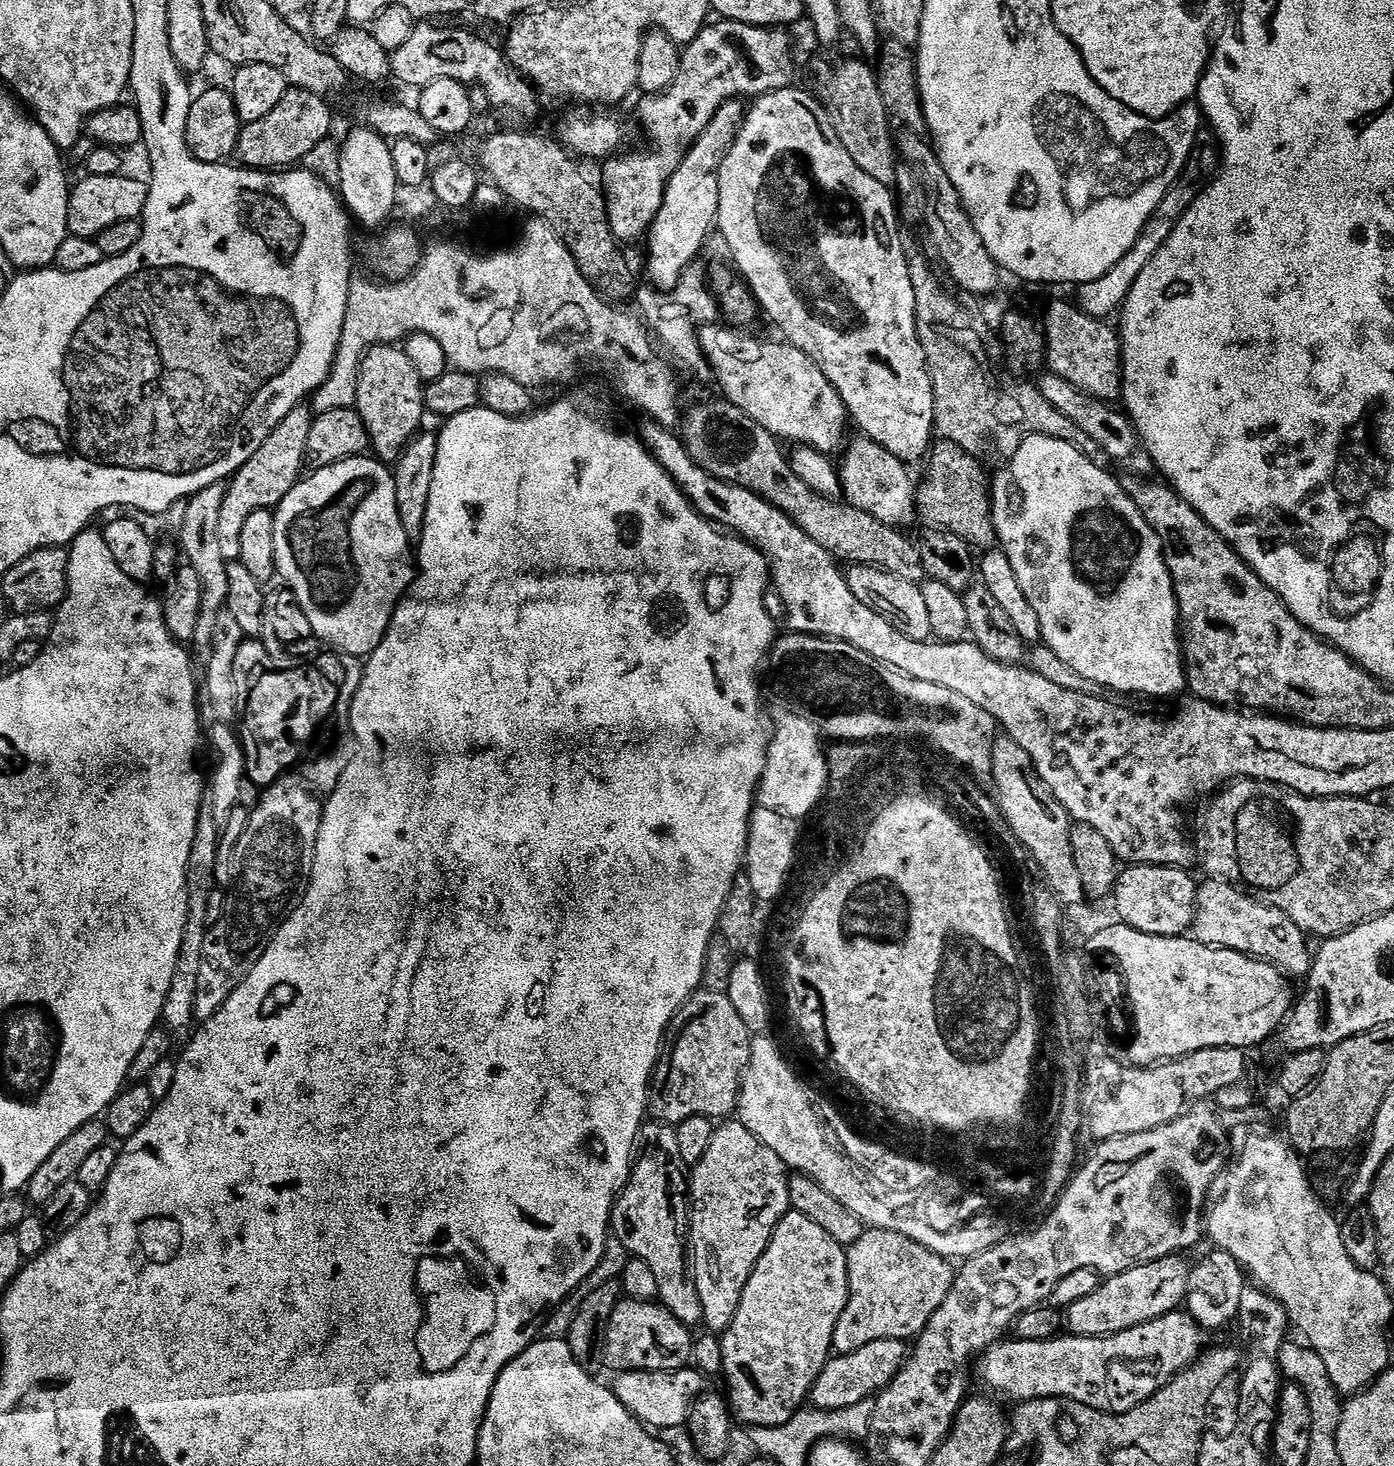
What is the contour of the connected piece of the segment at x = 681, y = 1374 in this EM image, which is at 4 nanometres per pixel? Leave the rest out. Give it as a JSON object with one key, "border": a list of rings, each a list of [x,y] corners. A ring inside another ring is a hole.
{"border":[[[689,1366],[676,1372],[616,1372],[613,1380],[610,1380],[610,1387],[618,1402],[626,1406],[628,1413],[649,1429],[683,1429],[687,1425],[688,1415],[692,1413],[693,1406],[706,1391],[703,1374],[695,1372],[694,1368]]]}

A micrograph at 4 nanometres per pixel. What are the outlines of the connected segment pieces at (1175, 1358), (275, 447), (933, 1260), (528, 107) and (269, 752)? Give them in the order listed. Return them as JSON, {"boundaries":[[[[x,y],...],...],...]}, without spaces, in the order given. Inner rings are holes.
{"boundaries":[[[[1177,1310],[1162,1318],[1154,1318],[1145,1324],[1122,1330],[1117,1336],[1086,1338],[1060,1334],[1055,1339],[1044,1341],[1022,1341],[1017,1338],[1005,1338],[990,1346],[978,1360],[980,1380],[997,1397],[1005,1396],[1015,1402],[1030,1400],[1073,1400],[1090,1406],[1110,1416],[1119,1416],[1135,1408],[1137,1403],[1153,1392],[1159,1392],[1169,1384],[1178,1373],[1191,1368],[1205,1351],[1206,1332],[1196,1324],[1187,1311]]],[[[301,406],[290,410],[290,414],[286,414],[282,423],[272,431],[270,438],[262,442],[254,458],[250,458],[250,462],[243,464],[227,481],[226,499],[222,501],[222,514],[218,525],[218,539],[224,560],[239,561],[246,518],[250,518],[254,510],[275,509],[284,501],[286,494],[290,494],[292,487],[300,483],[305,471],[303,468],[306,468],[308,439],[313,419],[311,407]]],[[[868,1228],[858,1242],[847,1245],[848,1304],[834,1326],[832,1352],[845,1356],[879,1340],[911,1341],[946,1302],[954,1268],[918,1242],[885,1228]]],[[[436,22],[417,23],[414,34],[398,50],[390,53],[392,76],[419,90],[435,80],[458,80],[465,86],[486,90],[492,108],[505,108],[516,116],[532,116],[536,112],[537,89],[529,84],[508,62],[507,55],[480,36],[471,36],[460,28],[439,28]]],[[[284,666],[279,670],[269,670],[263,673],[253,683],[252,689],[248,692],[247,700],[243,701],[244,732],[242,728],[242,743],[246,757],[246,780],[249,785],[257,784],[257,789],[266,789],[285,774],[291,773],[288,771],[296,763],[299,765],[309,755],[309,753],[307,754],[308,747],[311,746],[316,731],[328,719],[333,719],[336,703],[340,697],[339,683],[335,679],[332,681],[324,672],[307,672],[306,669],[307,667],[304,666]]]]}

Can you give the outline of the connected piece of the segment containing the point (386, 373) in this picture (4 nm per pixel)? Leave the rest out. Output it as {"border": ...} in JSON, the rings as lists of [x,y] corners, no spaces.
{"border":[[[379,344],[364,355],[358,374],[355,410],[366,426],[368,443],[375,459],[395,462],[421,431],[420,423],[426,417],[424,389],[418,370],[414,370],[414,362],[410,362],[403,347]]]}

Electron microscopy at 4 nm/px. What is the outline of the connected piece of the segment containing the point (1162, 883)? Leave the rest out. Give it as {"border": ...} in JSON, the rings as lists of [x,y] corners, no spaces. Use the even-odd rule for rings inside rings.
{"border":[[[1133,864],[1125,867],[1116,880],[1114,901],[1116,900],[1116,912],[1120,915],[1117,917],[1134,930],[1142,930],[1142,934],[1154,934],[1155,936],[1185,935],[1196,920],[1196,889],[1198,887],[1197,881],[1192,881],[1187,876],[1188,874],[1182,868],[1163,868],[1149,864]]]}

